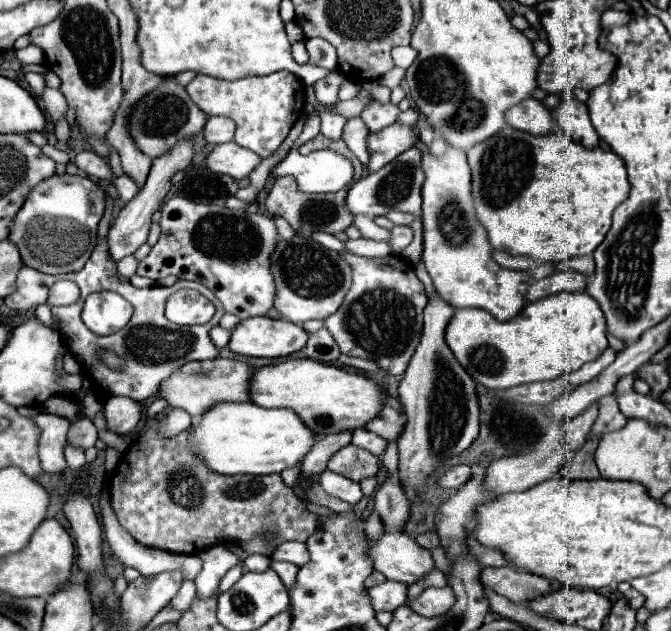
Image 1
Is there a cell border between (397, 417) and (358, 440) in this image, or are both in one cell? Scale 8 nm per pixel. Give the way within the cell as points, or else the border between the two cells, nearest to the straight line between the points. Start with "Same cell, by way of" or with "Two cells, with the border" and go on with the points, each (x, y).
Two cells, with the border (365, 427), (366, 429), (369, 429), (371, 432), (374, 432), (379, 436), (382, 436), (383, 438), (385, 438), (385, 440), (388, 441)

